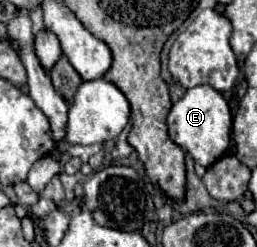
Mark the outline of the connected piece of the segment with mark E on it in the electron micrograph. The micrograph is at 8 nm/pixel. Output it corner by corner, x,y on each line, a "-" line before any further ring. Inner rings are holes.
202,84
196,88
186,90
186,94
172,104
168,114
168,136
174,144
178,144
184,152
188,152
194,162
202,164
204,168
212,166
230,146
230,130
232,130
232,114
222,98
212,86

